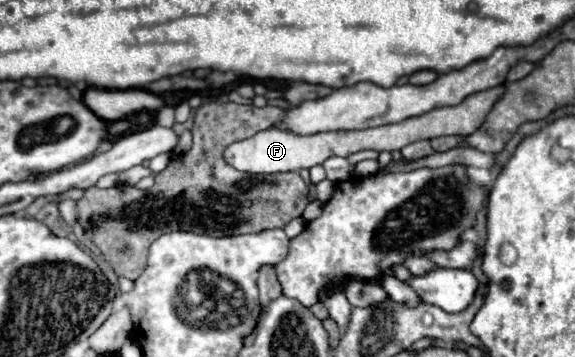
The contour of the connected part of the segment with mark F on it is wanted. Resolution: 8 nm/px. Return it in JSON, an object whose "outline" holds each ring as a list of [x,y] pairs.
{"outline":[[[495,86],[493,90],[483,90],[477,94],[467,96],[457,106],[443,106],[435,108],[423,116],[407,118],[405,122],[367,128],[367,130],[351,130],[351,132],[319,132],[319,134],[289,134],[289,130],[281,128],[267,128],[263,132],[257,132],[253,138],[235,142],[225,148],[225,160],[249,174],[275,174],[275,172],[295,172],[301,168],[313,168],[317,164],[323,164],[329,156],[349,156],[359,150],[401,150],[403,146],[415,142],[415,140],[431,140],[437,136],[469,136],[475,130],[479,130],[489,114],[489,110],[495,106],[497,100],[501,100],[505,94],[505,86]]]}

